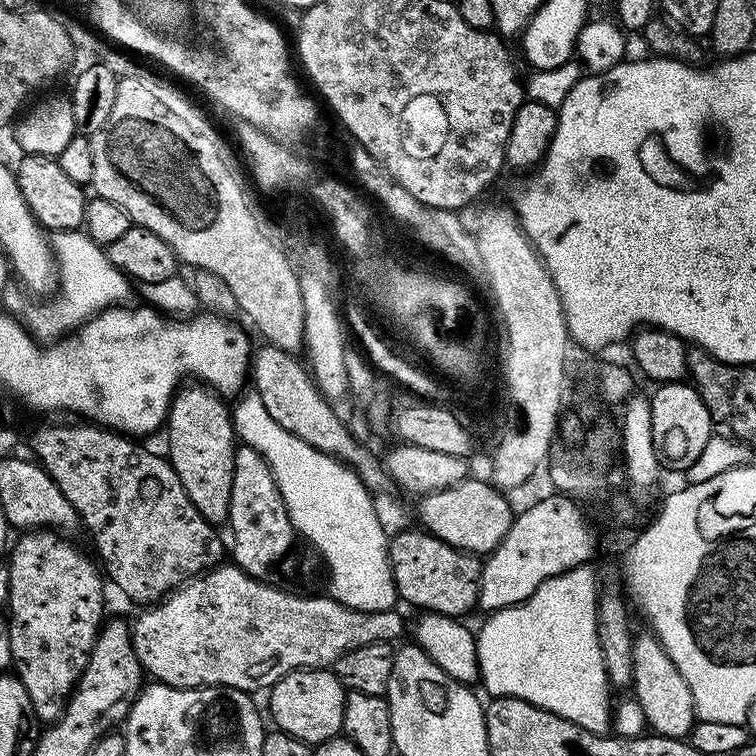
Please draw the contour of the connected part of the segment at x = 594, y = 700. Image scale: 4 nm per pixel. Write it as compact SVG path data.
M581 566L571 568L569 572L564 572L560 576L551 576L546 582L542 582L542 586L538 586L538 590L534 590L534 594L529 600L523 604L515 604L513 608L501 608L498 612L493 612L487 617L488 621L481 626L480 632L475 633L476 649L478 650L478 662L480 663L479 683L484 684L484 688L489 693L489 697L513 696L514 698L522 698L526 702L530 702L534 706L538 706L542 710L550 710L554 714L558 714L562 718L566 718L570 722L574 722L578 726L582 726L591 732L603 733L605 731L604 724L600 721L600 715L604 712L604 688L606 689L606 677L604 675L604 663L602 662L602 654L598 646L598 634L596 633L596 597L598 595L598 576L597 573L591 572L591 567Z

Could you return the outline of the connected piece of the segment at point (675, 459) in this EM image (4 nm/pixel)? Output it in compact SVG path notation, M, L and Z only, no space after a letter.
M691 383L661 384L655 391L650 396L650 430L654 432L656 456L665 469L687 473L688 468L698 462L702 450L706 450L706 442L710 442L714 434L710 410L706 410L706 402L702 402Z

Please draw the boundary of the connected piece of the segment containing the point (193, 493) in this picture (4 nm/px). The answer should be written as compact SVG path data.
M196 386L200 388L181 387L179 391L173 395L172 407L168 410L168 418L166 421L166 429L168 428L168 452L166 451L167 459L172 462L172 469L178 474L178 478L182 482L182 486L186 490L186 494L190 498L190 502L198 510L198 514L202 514L202 518L206 518L208 523L213 526L223 525L228 518L228 511L230 510L230 486L234 486L234 454L238 447L238 437L234 427L234 416L228 413L228 408L223 399L217 393L213 392L207 386Z

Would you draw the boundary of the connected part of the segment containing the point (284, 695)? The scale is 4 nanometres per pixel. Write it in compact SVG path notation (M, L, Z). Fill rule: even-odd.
M302 668L295 672L287 672L285 676L281 680L278 681L277 684L272 685L270 691L267 693L268 696L268 712L267 715L270 717L272 715L272 720L277 729L279 731L284 732L286 735L293 736L296 739L300 739L302 742L315 746L317 744L321 744L322 742L326 742L330 738L334 738L335 736L341 735L342 732L342 710L344 709L344 698L346 695L346 690L342 686L342 682L337 678L335 671L325 670L322 668Z

